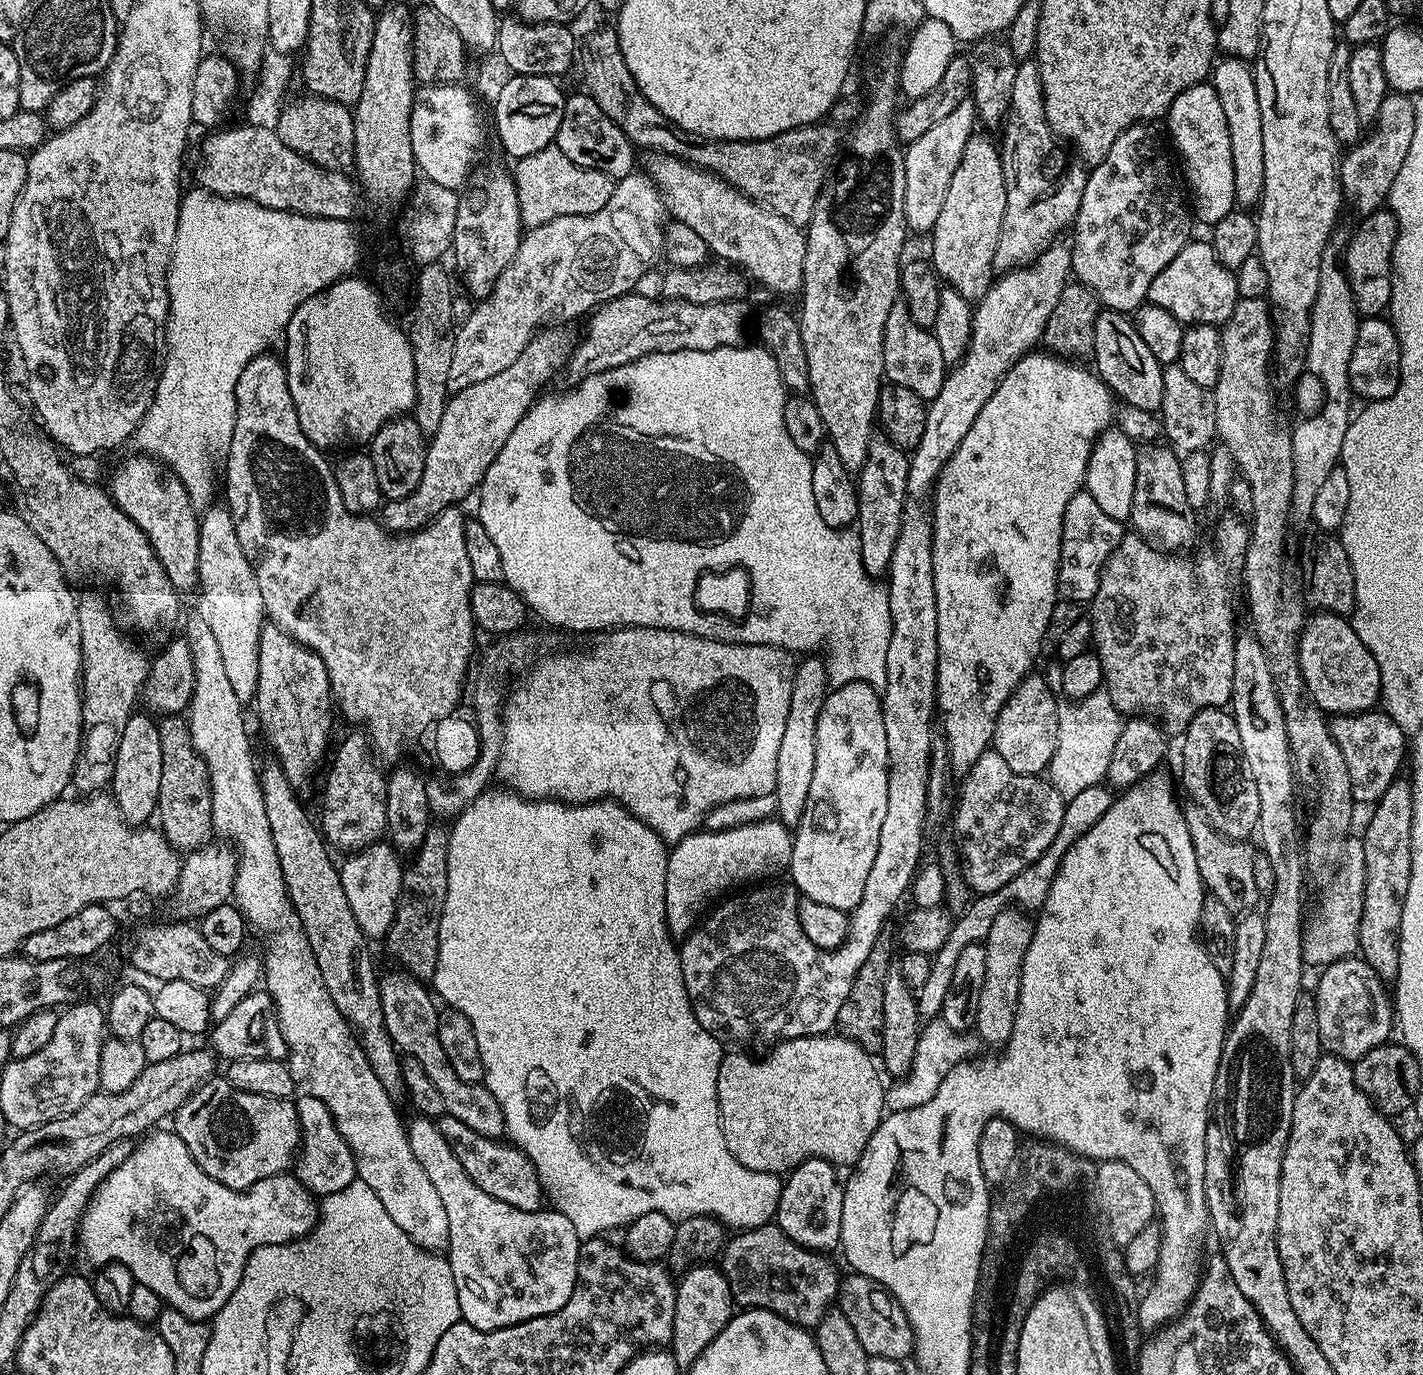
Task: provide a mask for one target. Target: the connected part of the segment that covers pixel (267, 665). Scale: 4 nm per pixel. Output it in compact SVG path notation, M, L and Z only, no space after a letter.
M271 622L265 623L258 642L258 690L254 707L256 716L260 719L260 728L264 731L264 740L277 756L273 757L278 761L292 787L303 790L315 778L324 755L326 760L330 752L328 739L332 736L332 712L334 716L332 687L322 658L318 658L318 654L299 644L290 634L286 634L286 630Z

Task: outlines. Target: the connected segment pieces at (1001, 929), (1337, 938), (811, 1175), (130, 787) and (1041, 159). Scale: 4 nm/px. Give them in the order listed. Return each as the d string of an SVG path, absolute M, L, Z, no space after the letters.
M1006 906L990 922L990 930L982 941L986 950L986 982L982 986L982 999L978 1002L978 1014L974 1032L984 1044L1003 1045L1012 1032L1016 1011L1020 1005L1020 979L1026 950L1034 924L1021 909Z
M1349 835L1344 844L1344 859L1334 875L1327 881L1324 893L1320 896L1320 913L1307 921L1304 929L1304 963L1312 966L1317 964L1317 969L1323 970L1327 964L1345 960L1348 956L1357 955L1360 947L1360 919L1362 918L1362 902L1364 901L1364 883L1366 882L1366 850L1363 839L1359 835Z
M810 1158L803 1160L797 1168L787 1173L784 1180L784 1189L778 1198L778 1206L774 1223L777 1228L787 1234L794 1243L809 1248L811 1252L831 1253L832 1247L840 1244L840 1235L842 1234L842 1202L844 1201L844 1184L842 1176L838 1173L837 1165L832 1164L829 1160L822 1158Z
M134 714L122 730L118 754L114 758L114 774L110 795L125 824L144 826L157 815L158 786L162 783L162 742L158 742L158 723L151 715Z
M1035 59L1018 63L1003 132L1004 137L999 137L998 147L1006 182L1006 214L1002 214L998 250L994 250L992 263L993 269L1000 274L1032 263L1053 244L1059 237L1056 235L1067 224L1069 227L1075 221L1089 174L1089 169L1073 159L1069 149L1048 125L1040 67Z

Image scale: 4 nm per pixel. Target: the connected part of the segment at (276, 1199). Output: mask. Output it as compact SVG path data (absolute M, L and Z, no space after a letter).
M175 1130L160 1131L153 1131L146 1139L143 1139L140 1142L142 1143L140 1148L139 1146L133 1147L132 1154L126 1158L126 1162L119 1164L116 1171L109 1174L107 1180L100 1183L99 1190L92 1195L92 1201L88 1203L84 1218L80 1221L78 1248L79 1251L84 1251L85 1258L90 1263L96 1264L95 1266L103 1266L109 1262L119 1262L122 1266L126 1266L126 1270L130 1270L133 1281L142 1286L150 1286L150 1290L154 1290L160 1301L167 1307L182 1310L182 1314L186 1314L195 1320L215 1318L218 1310L222 1306L226 1306L230 1294L234 1294L234 1290L242 1278L242 1270L254 1250L258 1250L267 1244L291 1244L307 1236L309 1231L316 1227L318 1200L317 1197L309 1193L306 1186L302 1186L300 1180L295 1178L289 1178L289 1180L284 1180L288 1178L273 1178L262 1182L254 1182L252 1188L246 1188L243 1192L222 1186L222 1182L212 1180L210 1174L206 1174L202 1170L202 1166L198 1166L194 1162L194 1158L189 1156L186 1150L186 1142L182 1142L178 1138Z

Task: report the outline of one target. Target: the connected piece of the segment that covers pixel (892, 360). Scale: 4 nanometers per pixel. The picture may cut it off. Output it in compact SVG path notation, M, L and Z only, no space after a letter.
M903 302L893 304L890 314L886 314L882 354L887 383L906 386L906 390L914 390L914 394L926 402L938 398L946 375L942 346L938 346L938 338L931 330L918 326L918 322L910 318L908 306Z

